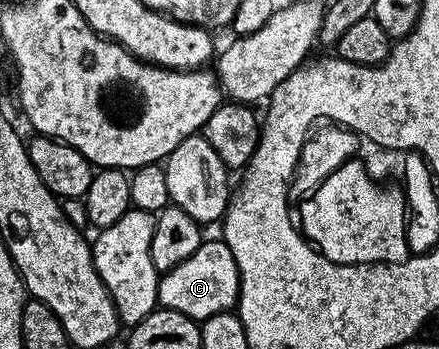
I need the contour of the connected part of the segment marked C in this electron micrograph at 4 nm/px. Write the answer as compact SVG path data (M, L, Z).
M221 238L203 239L202 244L180 266L161 273L158 281L158 303L163 308L171 308L191 320L204 321L217 312L231 311L238 302L238 267L232 250L228 250Z

